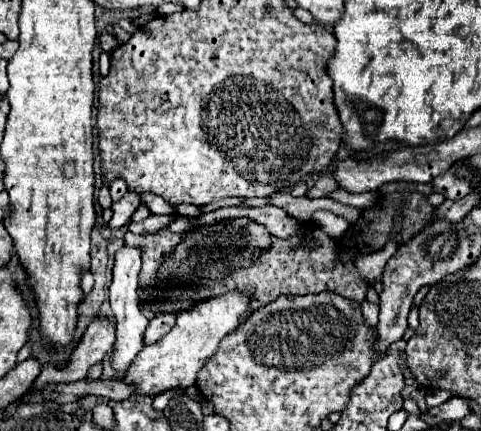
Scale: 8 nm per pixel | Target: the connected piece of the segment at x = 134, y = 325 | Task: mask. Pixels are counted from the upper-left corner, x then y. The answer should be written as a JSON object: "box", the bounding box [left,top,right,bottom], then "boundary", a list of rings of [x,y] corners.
{"box":[109,247,149,373],"boundary":[[[123,247],[115,255],[115,267],[113,267],[113,283],[109,287],[109,297],[111,297],[111,309],[113,317],[117,323],[117,343],[113,349],[113,369],[123,373],[135,359],[135,353],[143,349],[143,333],[149,323],[149,319],[141,313],[139,309],[139,299],[137,299],[137,275],[141,269],[141,249],[137,247]]]}

